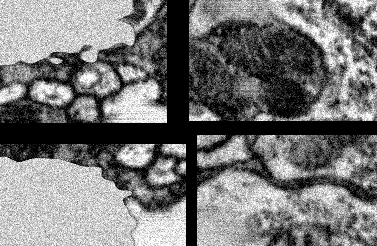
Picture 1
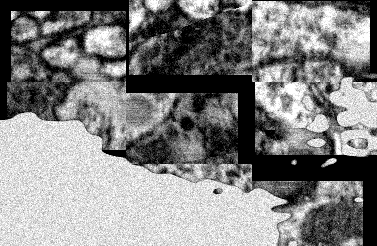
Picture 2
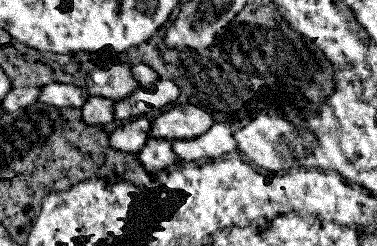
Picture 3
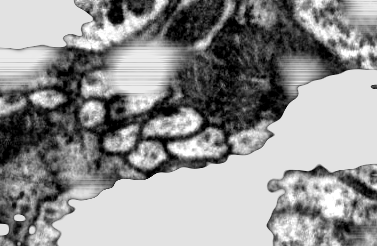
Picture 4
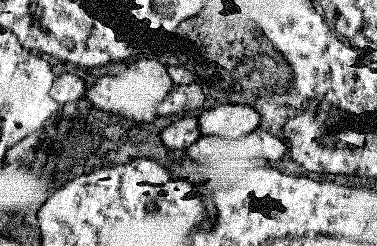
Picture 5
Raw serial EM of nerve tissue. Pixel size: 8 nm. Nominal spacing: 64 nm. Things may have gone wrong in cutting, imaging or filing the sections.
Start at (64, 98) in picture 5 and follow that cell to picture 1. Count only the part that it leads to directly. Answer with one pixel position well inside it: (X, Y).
(10, 93)

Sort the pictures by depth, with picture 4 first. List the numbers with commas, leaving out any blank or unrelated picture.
4, 3, 1, 2, 5

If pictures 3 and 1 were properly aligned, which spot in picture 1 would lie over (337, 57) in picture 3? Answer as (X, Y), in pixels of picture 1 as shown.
(337, 55)

